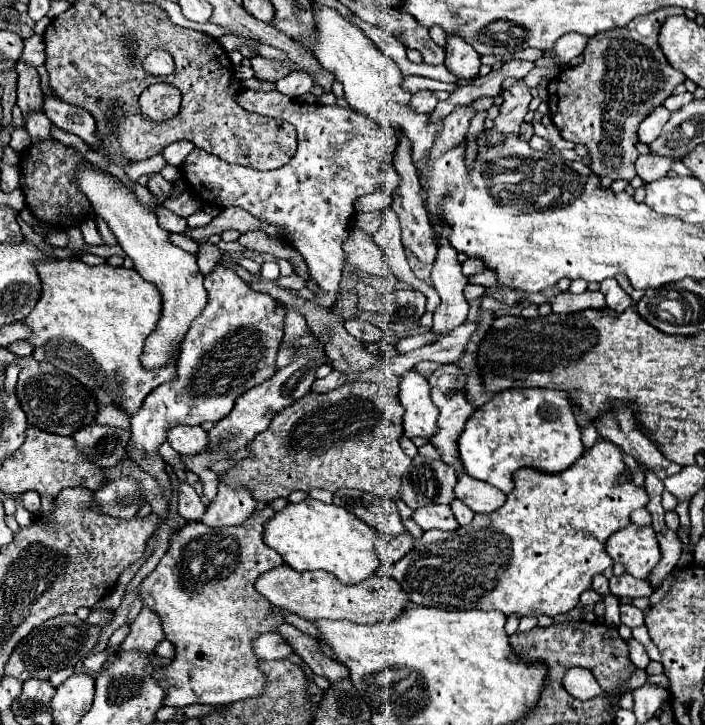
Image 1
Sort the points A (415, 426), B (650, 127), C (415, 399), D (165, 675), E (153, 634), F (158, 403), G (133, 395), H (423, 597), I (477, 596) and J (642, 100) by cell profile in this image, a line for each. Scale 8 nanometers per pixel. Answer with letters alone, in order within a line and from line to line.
A C
B
D
E
F
G
H I
J

